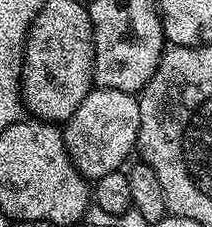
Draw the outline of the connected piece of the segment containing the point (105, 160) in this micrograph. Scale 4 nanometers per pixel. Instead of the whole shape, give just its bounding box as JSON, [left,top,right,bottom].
[62,87,140,179]

